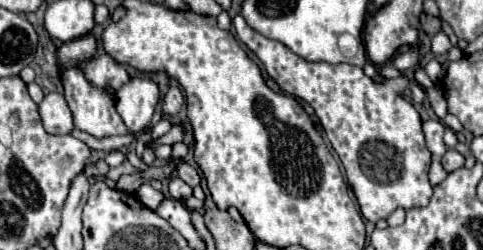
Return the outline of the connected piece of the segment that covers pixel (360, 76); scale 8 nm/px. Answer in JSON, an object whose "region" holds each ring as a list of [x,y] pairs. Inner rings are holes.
{"region":[[[243,16],[233,18],[233,26],[237,30],[237,38],[255,52],[255,56],[265,64],[265,70],[281,86],[281,90],[285,90],[287,94],[301,98],[313,106],[321,126],[325,128],[335,152],[339,154],[339,158],[343,162],[347,180],[357,196],[361,214],[369,222],[389,218],[389,214],[399,206],[409,210],[413,206],[429,204],[431,194],[433,194],[429,178],[427,178],[429,164],[431,164],[431,152],[425,146],[425,136],[421,130],[421,118],[419,118],[417,110],[413,108],[411,102],[407,102],[403,98],[403,90],[409,86],[407,78],[399,76],[393,80],[385,80],[383,84],[375,84],[373,79],[365,76],[363,68],[359,68],[359,66],[351,66],[351,64],[333,66],[329,62],[309,62],[309,60],[293,54],[285,44],[281,44],[277,40],[269,40],[269,38],[261,36],[257,30],[253,30],[243,20]]]}

